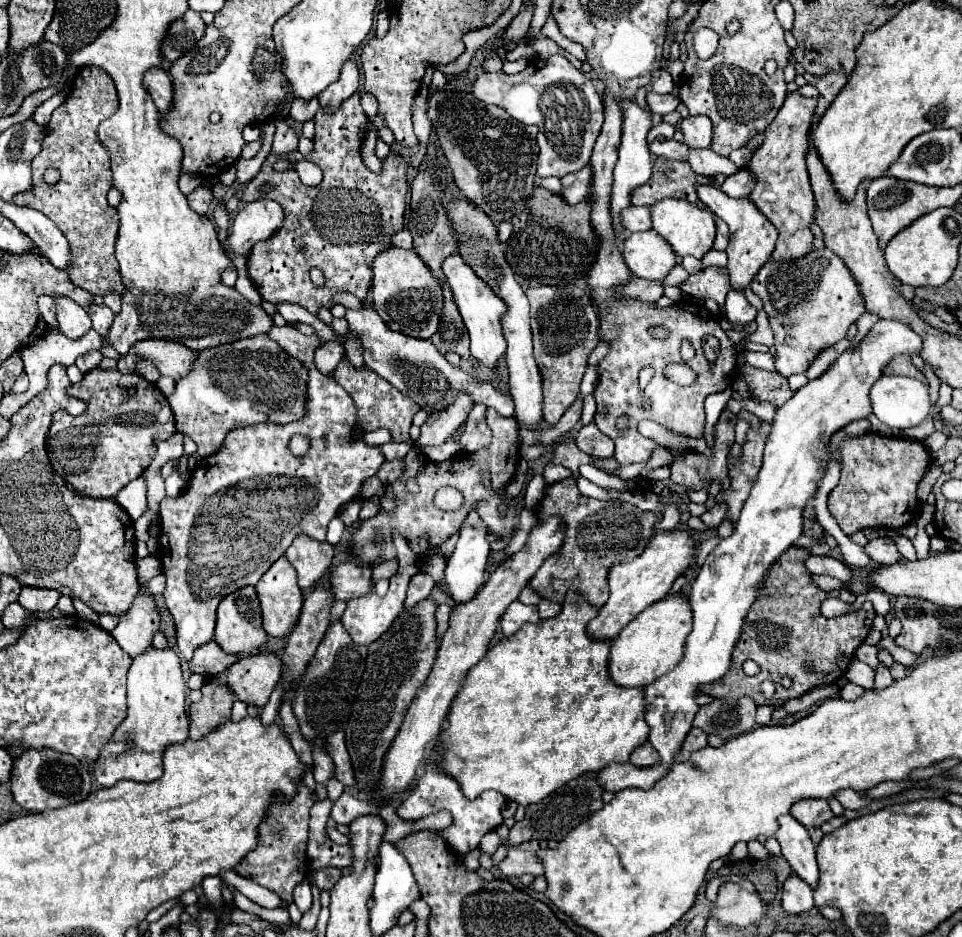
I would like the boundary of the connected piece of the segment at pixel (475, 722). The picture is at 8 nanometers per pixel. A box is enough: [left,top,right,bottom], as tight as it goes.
[440,592,648,804]

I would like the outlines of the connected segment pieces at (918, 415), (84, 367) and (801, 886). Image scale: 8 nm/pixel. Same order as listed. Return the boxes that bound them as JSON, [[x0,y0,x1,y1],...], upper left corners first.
[[870,374,932,430],[75,351,103,373],[782,876,814,914]]

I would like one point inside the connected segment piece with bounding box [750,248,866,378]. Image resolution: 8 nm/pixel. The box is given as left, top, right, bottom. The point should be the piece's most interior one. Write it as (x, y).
(811, 302)

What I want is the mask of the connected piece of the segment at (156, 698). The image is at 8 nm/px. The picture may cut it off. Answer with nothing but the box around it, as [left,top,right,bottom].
[94,646,188,788]

